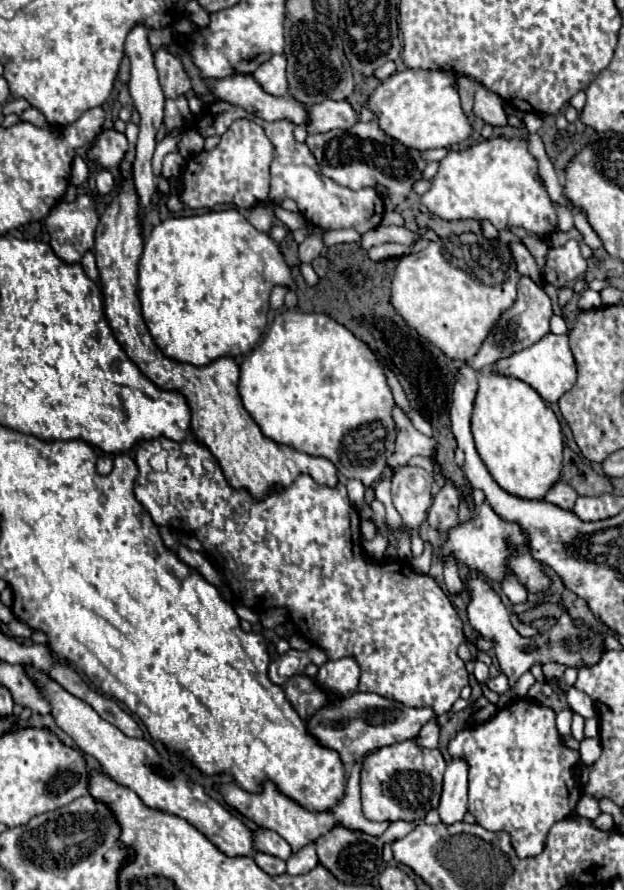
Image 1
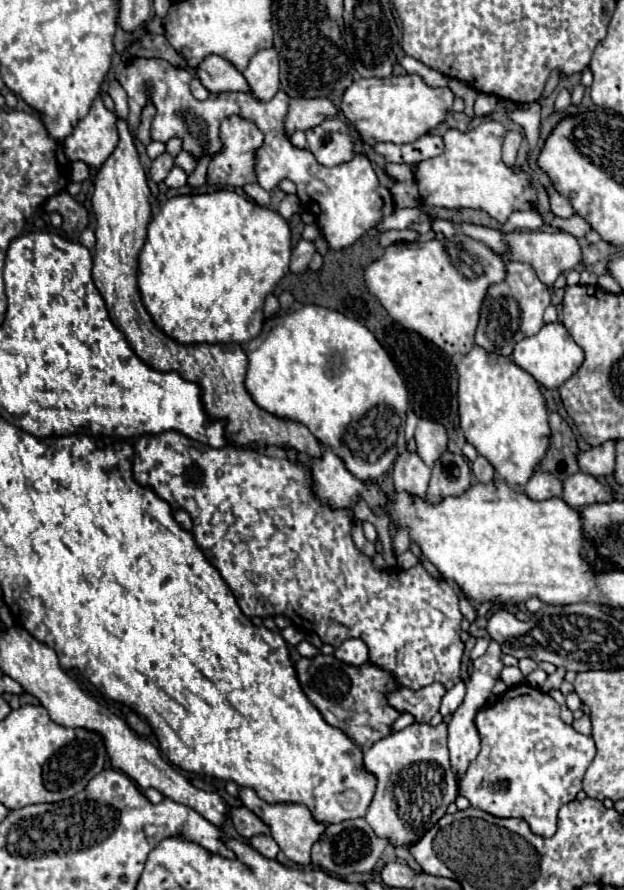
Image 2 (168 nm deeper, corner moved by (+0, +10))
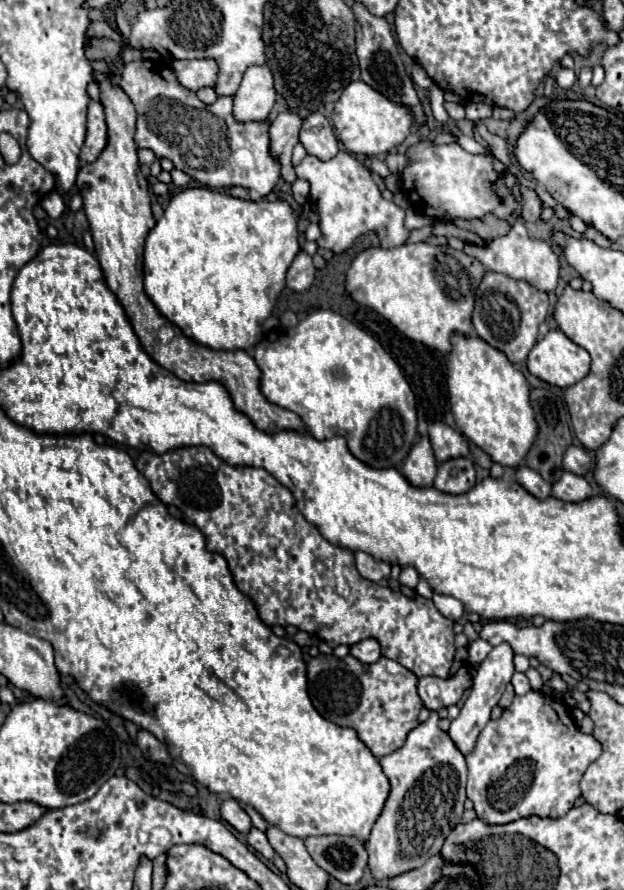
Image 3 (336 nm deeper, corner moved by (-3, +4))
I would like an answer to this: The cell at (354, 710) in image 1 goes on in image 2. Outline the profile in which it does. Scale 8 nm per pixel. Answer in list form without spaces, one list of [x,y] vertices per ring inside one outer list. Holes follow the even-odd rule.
[[[435,682],[417,692],[407,688],[395,688],[385,698],[387,698],[387,704],[393,706],[397,712],[411,714],[415,722],[427,724],[433,718],[433,714],[439,712],[439,704],[445,692],[447,690],[439,682]]]

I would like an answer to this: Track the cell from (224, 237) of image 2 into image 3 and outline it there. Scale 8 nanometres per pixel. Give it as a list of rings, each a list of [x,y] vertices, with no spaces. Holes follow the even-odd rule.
[[[188,188],[176,194],[164,216],[150,230],[144,246],[144,288],[154,306],[176,324],[184,336],[212,350],[248,350],[262,336],[262,322],[270,316],[284,288],[286,270],[300,252],[296,216],[286,200],[240,200],[208,188]]]

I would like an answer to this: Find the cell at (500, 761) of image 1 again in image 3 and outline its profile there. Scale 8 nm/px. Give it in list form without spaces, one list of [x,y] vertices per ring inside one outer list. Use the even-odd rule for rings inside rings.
[[[530,690],[528,694],[524,696],[514,696],[512,704],[502,712],[502,716],[498,720],[490,720],[484,730],[480,732],[480,736],[476,738],[476,746],[474,750],[466,756],[466,762],[468,762],[468,798],[474,802],[474,810],[478,814],[478,818],[486,824],[508,824],[508,822],[514,822],[514,820],[520,820],[520,818],[528,818],[528,816],[540,816],[540,818],[560,818],[564,816],[572,806],[574,806],[574,800],[580,796],[580,778],[582,774],[586,772],[586,768],[602,754],[602,744],[592,736],[592,734],[584,734],[578,730],[578,726],[574,724],[574,718],[572,718],[572,712],[570,708],[560,700],[560,698],[554,698],[554,696],[546,696],[542,692],[536,692],[536,690]]]

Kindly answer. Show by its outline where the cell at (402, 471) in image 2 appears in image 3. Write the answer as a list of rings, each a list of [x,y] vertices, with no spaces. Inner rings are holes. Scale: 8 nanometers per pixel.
[[[422,436],[410,450],[404,466],[402,466],[402,474],[414,484],[414,486],[432,486],[434,476],[436,476],[436,468],[438,462],[434,458],[432,446],[428,436]]]

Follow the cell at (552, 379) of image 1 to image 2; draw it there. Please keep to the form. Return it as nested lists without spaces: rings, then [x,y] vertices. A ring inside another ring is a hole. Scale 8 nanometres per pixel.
[[[555,322],[555,324],[545,324],[537,334],[533,334],[533,336],[523,338],[521,342],[517,342],[515,350],[511,354],[511,360],[519,368],[527,370],[545,388],[559,388],[581,366],[581,362],[583,362],[583,350],[575,344],[575,340],[571,338],[571,334],[567,332],[567,328],[561,322]]]

